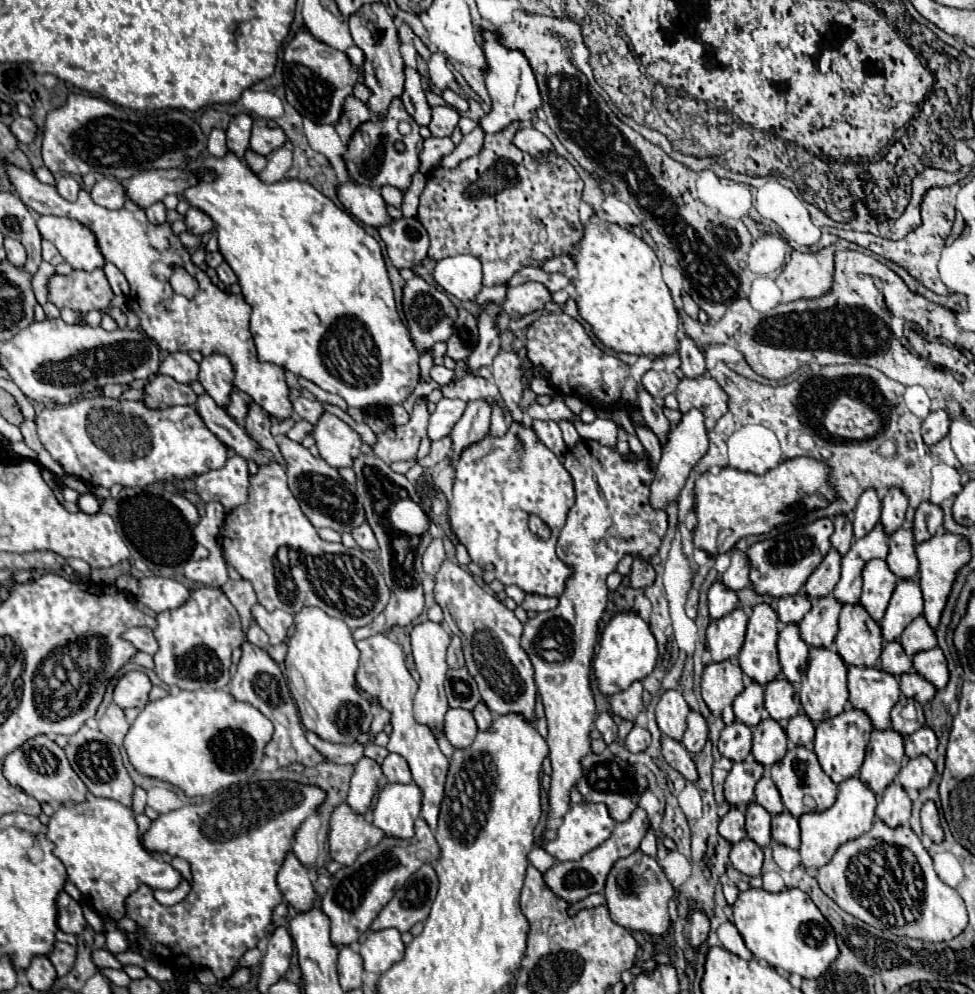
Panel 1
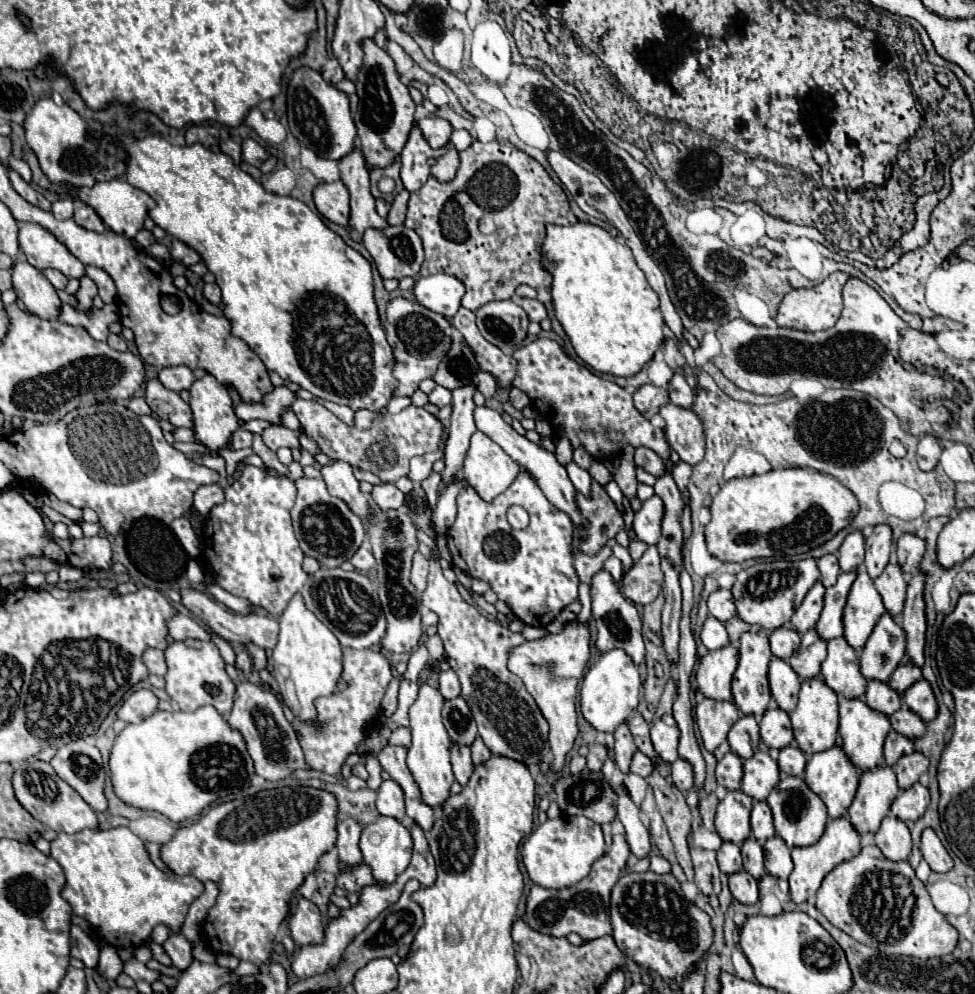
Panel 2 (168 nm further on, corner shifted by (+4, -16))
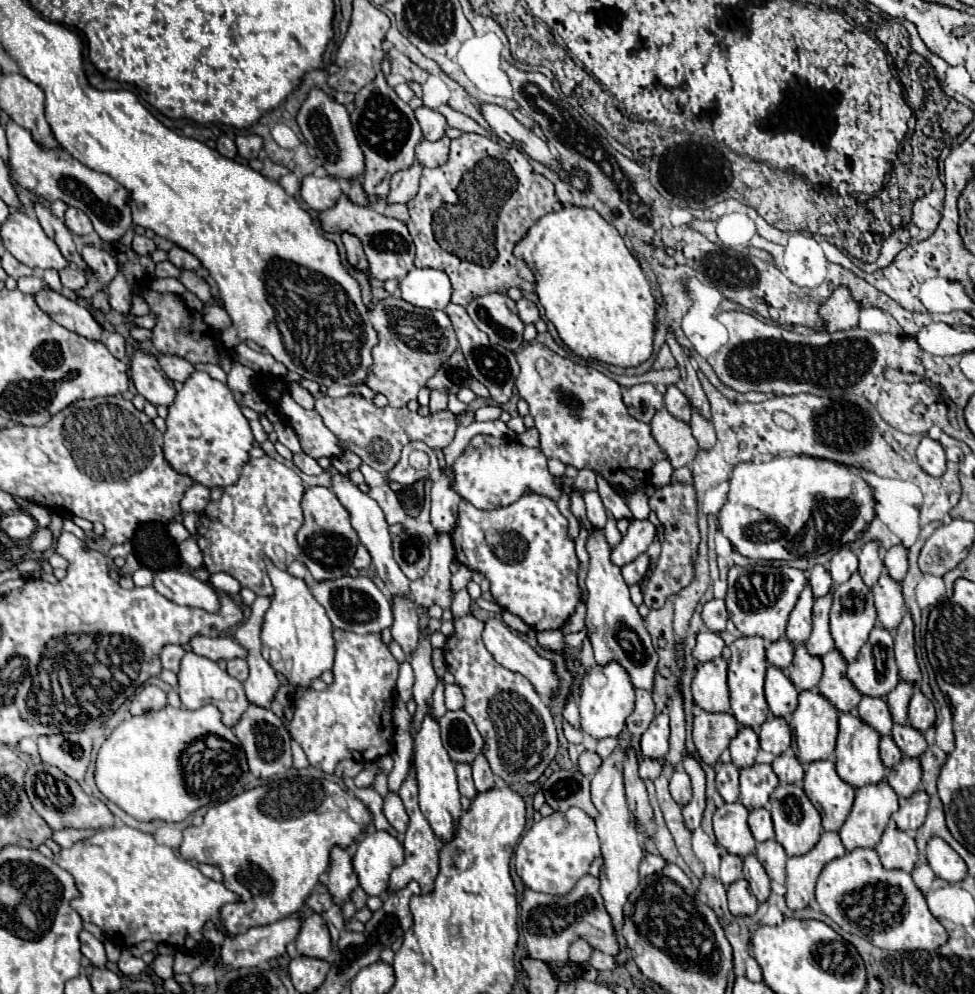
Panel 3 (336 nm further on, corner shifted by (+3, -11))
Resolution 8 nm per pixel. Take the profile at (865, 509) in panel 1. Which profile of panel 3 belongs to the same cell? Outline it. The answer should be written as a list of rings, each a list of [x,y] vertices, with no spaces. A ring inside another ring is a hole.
[[[846,547],[840,549],[830,561],[830,575],[832,575],[834,585],[846,583],[850,579],[850,575],[856,573],[856,569],[858,569],[858,557]]]

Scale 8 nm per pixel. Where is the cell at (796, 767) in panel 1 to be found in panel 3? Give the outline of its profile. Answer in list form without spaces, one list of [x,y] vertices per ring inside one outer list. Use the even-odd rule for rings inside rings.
[[[780,783],[776,787],[776,791],[772,793],[772,799],[770,799],[770,815],[772,815],[772,821],[774,821],[776,841],[784,847],[784,851],[786,851],[788,857],[808,853],[818,843],[818,839],[822,835],[820,813],[810,803],[810,799],[806,797],[804,789],[798,787],[798,785]]]

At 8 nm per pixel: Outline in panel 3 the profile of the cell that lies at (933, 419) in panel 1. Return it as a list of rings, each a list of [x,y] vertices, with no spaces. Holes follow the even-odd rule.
[[[926,435],[918,445],[918,463],[928,475],[940,477],[946,471],[946,455],[942,445]]]

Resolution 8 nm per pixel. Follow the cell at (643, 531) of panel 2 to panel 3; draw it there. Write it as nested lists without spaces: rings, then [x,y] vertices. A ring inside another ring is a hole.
[[[632,521],[622,541],[612,547],[612,563],[616,563],[616,567],[632,563],[654,541],[654,533],[656,531],[650,521]]]

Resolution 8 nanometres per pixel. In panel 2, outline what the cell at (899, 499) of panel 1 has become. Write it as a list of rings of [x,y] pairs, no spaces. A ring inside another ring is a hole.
[[[877,524],[865,548],[865,570],[871,578],[877,578],[889,562],[893,532],[887,524]]]

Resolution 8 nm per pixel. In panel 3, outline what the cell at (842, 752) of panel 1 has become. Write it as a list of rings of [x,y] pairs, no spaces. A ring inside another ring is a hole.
[[[834,761],[810,763],[802,787],[812,805],[820,811],[824,831],[840,831],[852,809],[854,789],[838,777]]]

